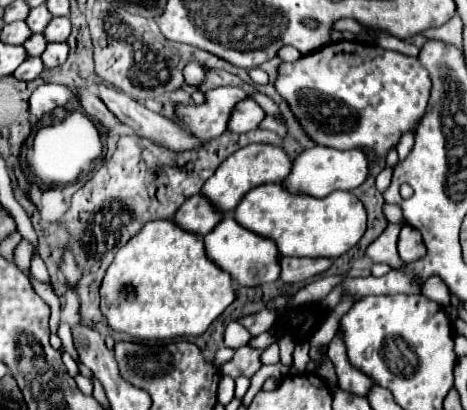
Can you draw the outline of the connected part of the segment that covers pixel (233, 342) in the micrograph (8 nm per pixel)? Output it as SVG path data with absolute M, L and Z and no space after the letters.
M229 322L227 324L227 328L225 328L225 336L223 336L223 340L225 340L225 346L229 346L229 348L239 348L239 346L245 346L247 342L249 342L249 338L252 338L251 334L241 326L241 324L237 324L237 322Z

